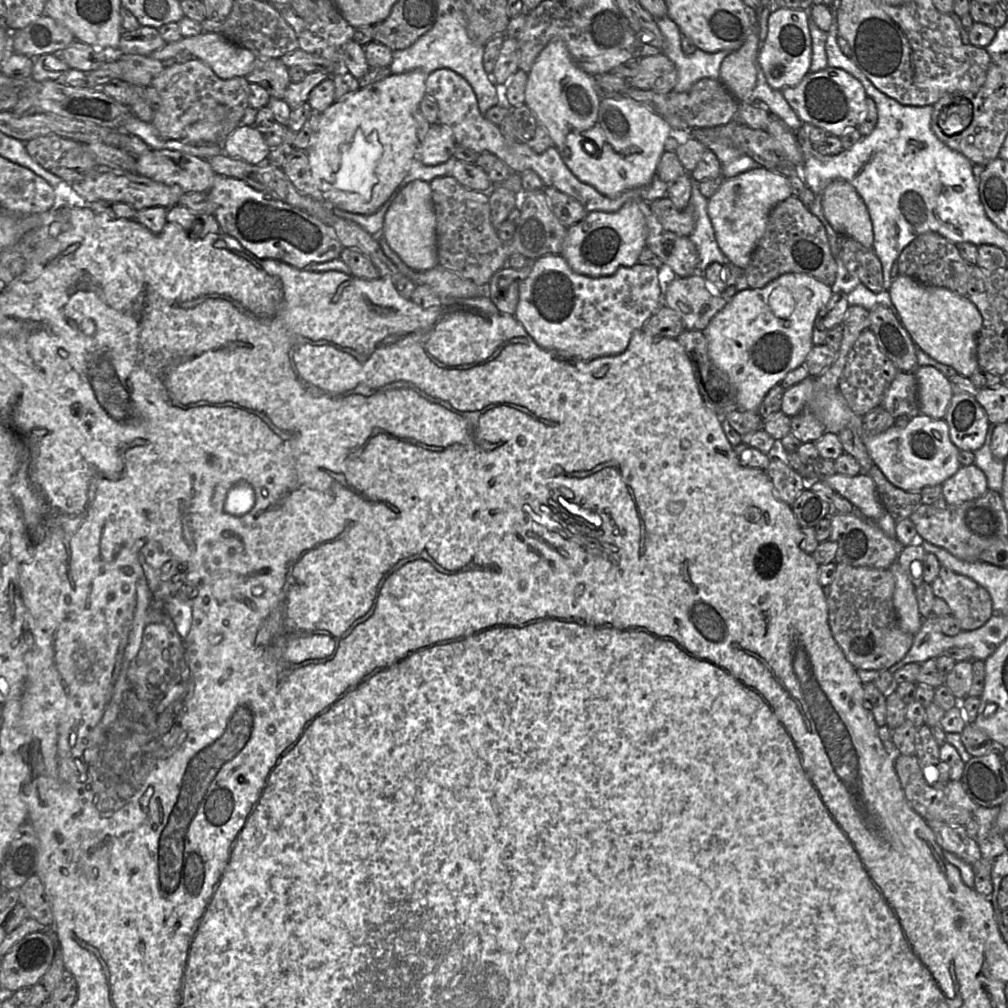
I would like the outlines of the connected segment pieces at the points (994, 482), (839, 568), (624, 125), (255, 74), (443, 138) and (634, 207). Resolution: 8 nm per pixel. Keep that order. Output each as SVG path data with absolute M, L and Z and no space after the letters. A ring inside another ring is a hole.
M990 423L983 446L974 452L974 464L980 468L986 478L989 490L1001 493L1004 478L1005 461L997 459L991 451L991 440L994 425Z
M836 563L835 577L828 589L828 623L835 642L856 670L887 670L911 648L914 636L903 631L893 605L895 579L889 569L852 567Z
M553 40L545 46L527 76L524 105L547 128L554 147L580 181L593 186L610 198L617 198L627 189L651 184L665 151L665 142L673 130L665 118L624 94L612 93L601 88L594 76L576 65L561 40Z
M256 58L245 78L248 83L262 86L270 97L280 100L290 83L288 67L280 58Z
M438 122L430 126L417 157L426 166L439 165L453 157L455 147L451 128Z
M627 201L615 212L588 212L583 220L568 227L561 255L576 273L591 277L610 276L619 267L638 263L646 239L646 219L637 201Z

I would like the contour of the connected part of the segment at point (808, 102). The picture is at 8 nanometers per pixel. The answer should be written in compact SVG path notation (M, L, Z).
M828 66L808 73L799 84L784 88L781 92L803 123L818 126L828 134L838 137L852 128L857 128L866 110L867 94L862 83L840 68Z

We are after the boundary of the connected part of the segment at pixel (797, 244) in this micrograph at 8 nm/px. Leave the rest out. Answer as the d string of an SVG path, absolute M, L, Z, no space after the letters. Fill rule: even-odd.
M791 195L772 209L764 234L745 268L745 277L753 289L763 288L787 273L806 274L831 287L836 280L836 272L825 227L799 197Z

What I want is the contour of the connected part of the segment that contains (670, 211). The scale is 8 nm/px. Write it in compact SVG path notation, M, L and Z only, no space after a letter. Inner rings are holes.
M667 196L651 201L650 207L665 230L685 237L693 233L696 213L691 203L685 208L679 208Z

